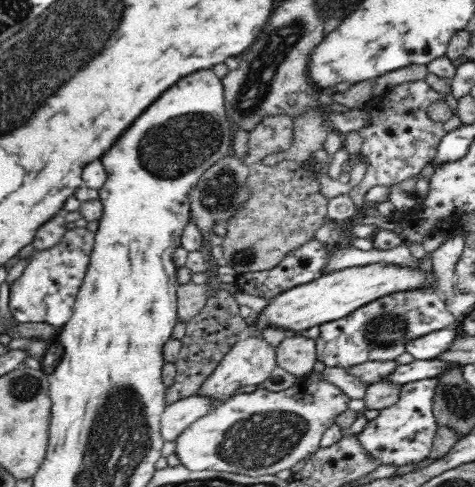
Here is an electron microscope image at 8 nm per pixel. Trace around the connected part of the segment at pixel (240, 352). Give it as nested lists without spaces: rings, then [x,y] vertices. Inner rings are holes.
[[[246,335],[230,347],[224,358],[213,368],[212,374],[197,388],[195,395],[209,398],[209,410],[212,411],[232,396],[236,396],[240,388],[265,383],[277,367],[275,350],[266,341]]]

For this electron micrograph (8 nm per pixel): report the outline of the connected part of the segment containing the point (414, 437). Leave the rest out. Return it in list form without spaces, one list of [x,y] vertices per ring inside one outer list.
[[[435,378],[401,385],[398,400],[392,406],[379,411],[373,419],[369,419],[362,432],[355,435],[360,447],[366,451],[366,459],[376,461],[376,467],[402,467],[418,465],[431,456],[436,429],[439,427],[432,406],[436,387]]]

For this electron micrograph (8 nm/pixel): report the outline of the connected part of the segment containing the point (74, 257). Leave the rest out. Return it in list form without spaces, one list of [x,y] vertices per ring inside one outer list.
[[[76,227],[66,231],[52,248],[33,251],[22,275],[9,286],[8,312],[19,325],[48,323],[61,327],[68,322],[89,267],[94,237],[90,230]]]

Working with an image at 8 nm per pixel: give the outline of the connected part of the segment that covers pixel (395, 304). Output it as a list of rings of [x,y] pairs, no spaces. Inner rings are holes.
[[[424,285],[381,296],[348,316],[322,324],[316,350],[318,359],[331,367],[348,368],[368,361],[388,362],[398,358],[405,351],[405,344],[412,339],[455,324],[456,318],[448,311],[435,287]]]

